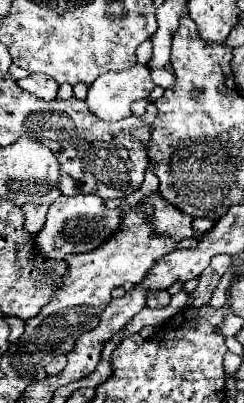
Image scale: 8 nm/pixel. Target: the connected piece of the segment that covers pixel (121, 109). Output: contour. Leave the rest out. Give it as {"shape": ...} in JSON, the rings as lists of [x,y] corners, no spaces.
{"shape":[[[135,64],[129,70],[107,72],[99,76],[87,90],[87,108],[99,120],[119,122],[131,116],[129,106],[135,100],[147,98],[155,88],[149,68]]]}

